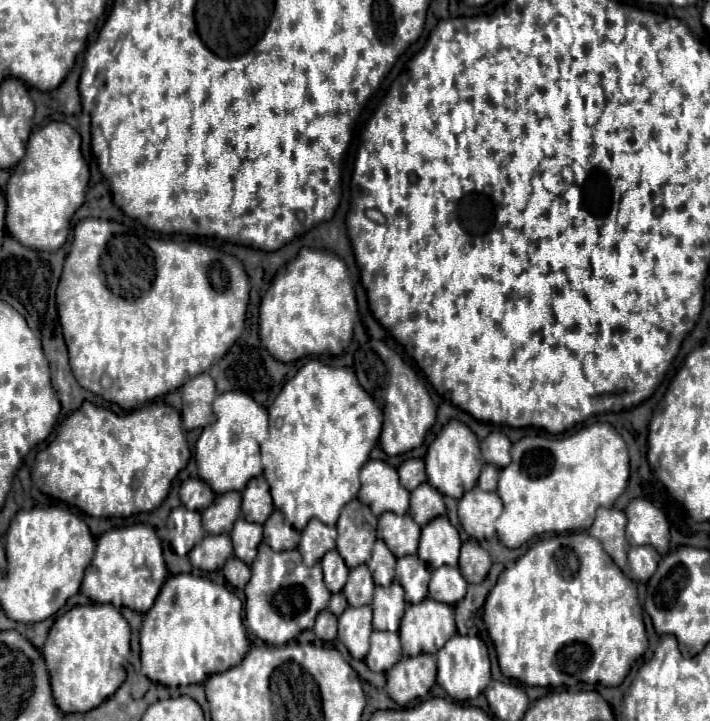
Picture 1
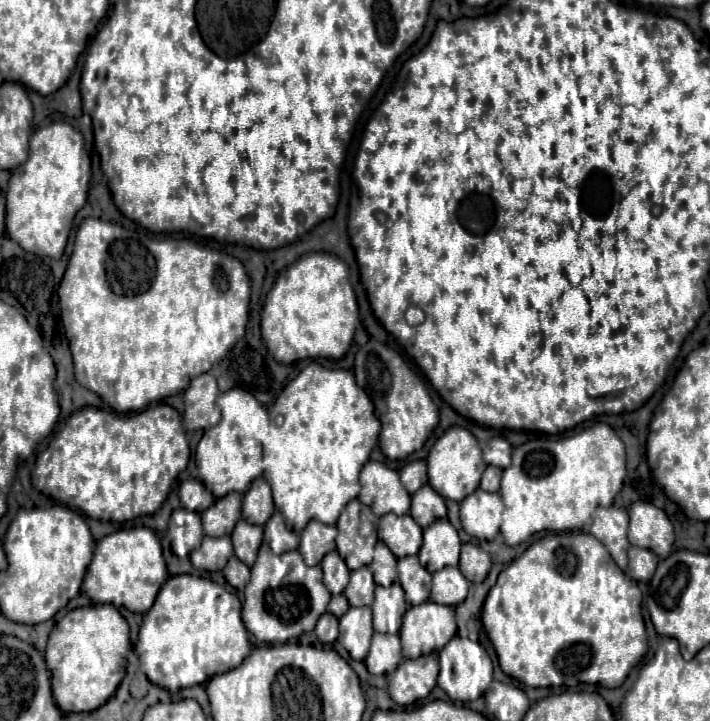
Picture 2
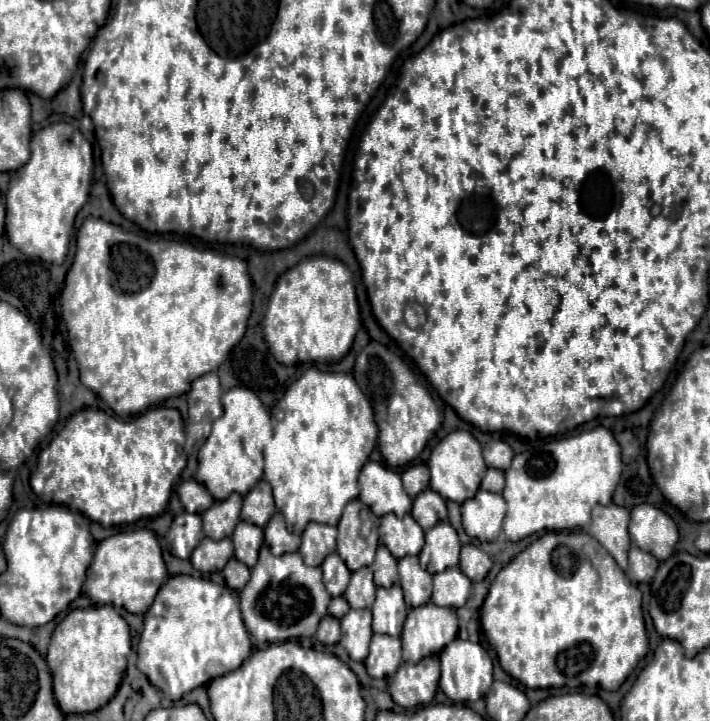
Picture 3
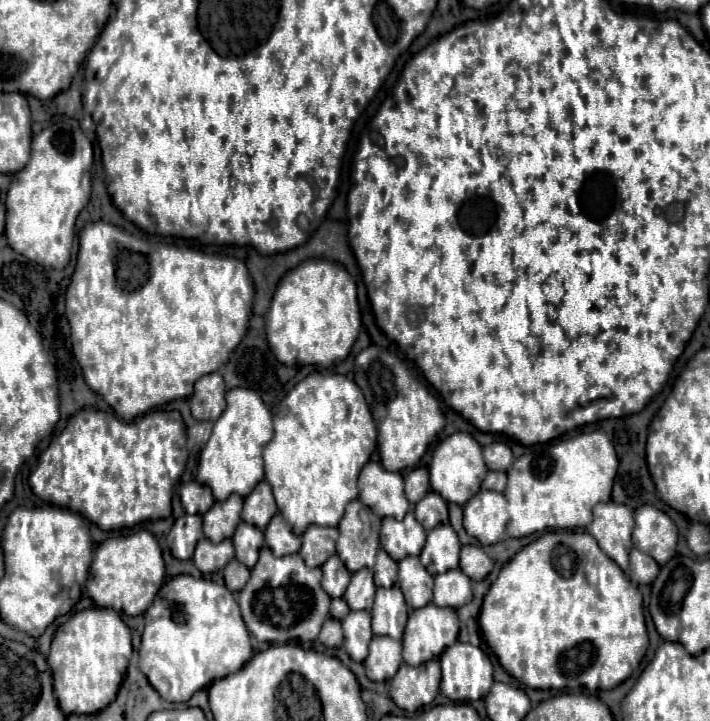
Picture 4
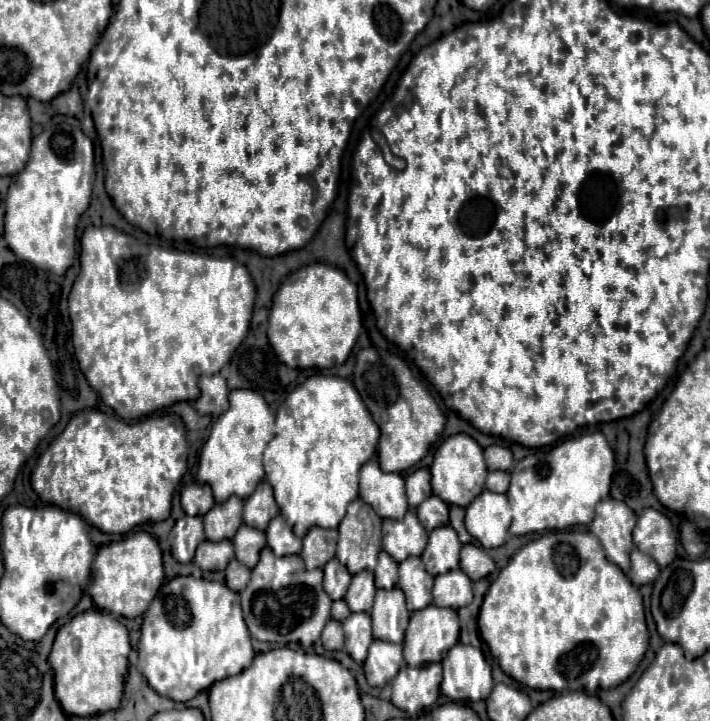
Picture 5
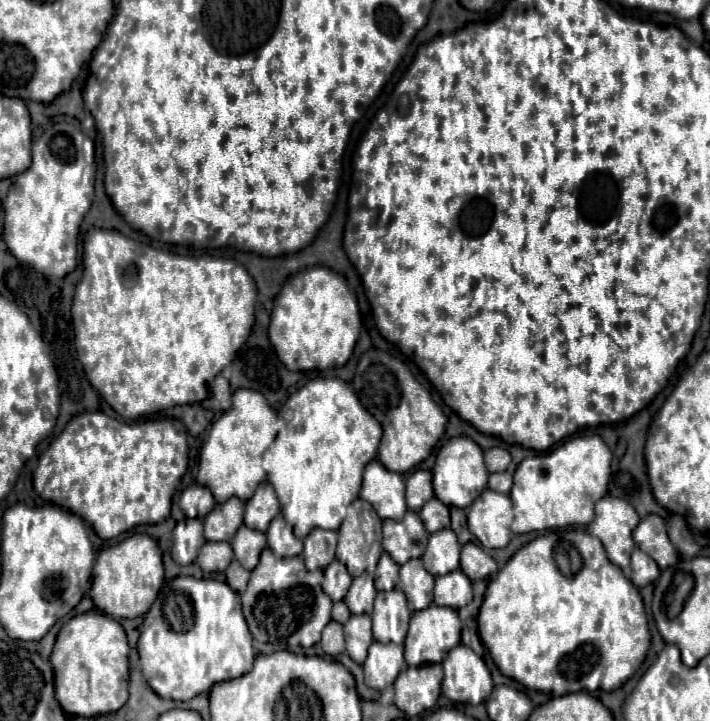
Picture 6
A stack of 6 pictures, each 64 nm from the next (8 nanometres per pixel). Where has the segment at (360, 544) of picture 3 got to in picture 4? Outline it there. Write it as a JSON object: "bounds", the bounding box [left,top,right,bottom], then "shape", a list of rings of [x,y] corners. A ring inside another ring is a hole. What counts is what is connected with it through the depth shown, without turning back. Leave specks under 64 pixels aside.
{"bounds":[336,500,366,572],"shape":[[[352,500],[346,506],[346,514],[338,524],[340,538],[336,542],[336,554],[340,560],[344,560],[346,568],[350,572],[358,572],[360,568],[366,566],[366,550],[362,542],[362,520],[358,516],[362,508],[360,500]]]}

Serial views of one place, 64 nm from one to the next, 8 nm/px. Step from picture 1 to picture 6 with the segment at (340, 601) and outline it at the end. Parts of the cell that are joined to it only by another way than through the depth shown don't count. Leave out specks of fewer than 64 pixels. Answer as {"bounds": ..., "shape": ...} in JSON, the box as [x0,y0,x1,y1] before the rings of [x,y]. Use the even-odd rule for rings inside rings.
{"bounds":[332,602,350,624],"shape":[[[334,602],[334,608],[332,608],[332,618],[334,618],[336,622],[344,624],[344,622],[348,620],[348,616],[350,616],[348,606],[346,606],[344,602]]]}

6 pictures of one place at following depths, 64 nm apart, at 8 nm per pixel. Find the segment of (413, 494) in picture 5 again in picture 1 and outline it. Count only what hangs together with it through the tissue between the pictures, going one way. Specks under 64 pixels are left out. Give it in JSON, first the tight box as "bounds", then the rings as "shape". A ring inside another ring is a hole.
{"bounds":[400,458,426,492],"shape":[[[410,458],[406,460],[400,468],[400,482],[404,484],[404,488],[408,488],[412,492],[412,488],[418,488],[420,484],[426,482],[426,472],[424,472],[424,460],[420,458]]]}

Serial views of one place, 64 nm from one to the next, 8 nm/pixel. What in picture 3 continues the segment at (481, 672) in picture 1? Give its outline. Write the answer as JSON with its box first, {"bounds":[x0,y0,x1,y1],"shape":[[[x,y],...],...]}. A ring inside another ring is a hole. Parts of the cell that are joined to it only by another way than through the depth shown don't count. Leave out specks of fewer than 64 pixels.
{"bounds":[440,640,492,702],"shape":[[[452,640],[442,652],[440,652],[440,664],[442,664],[442,676],[440,676],[440,690],[454,702],[474,702],[482,698],[490,684],[492,684],[492,660],[488,652],[470,640]]]}

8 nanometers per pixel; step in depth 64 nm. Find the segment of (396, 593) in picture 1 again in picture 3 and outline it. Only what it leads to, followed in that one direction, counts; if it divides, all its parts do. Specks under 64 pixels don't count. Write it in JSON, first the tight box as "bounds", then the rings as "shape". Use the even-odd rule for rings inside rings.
{"bounds":[372,584,408,636],"shape":[[[394,584],[392,588],[378,588],[376,602],[372,606],[372,630],[376,634],[400,636],[404,620],[408,614],[408,606],[404,604],[402,588]]]}

